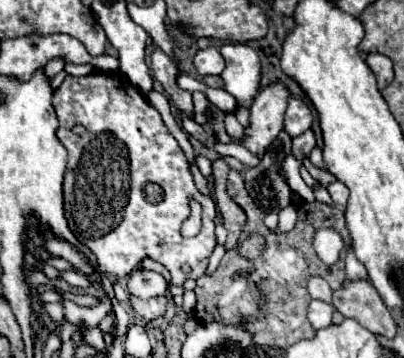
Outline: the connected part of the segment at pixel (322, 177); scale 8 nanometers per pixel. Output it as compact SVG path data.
M308 157L302 161L302 165L310 171L310 175L318 181L318 183L322 183L322 185L330 185L330 183L334 183L336 181L336 177L330 173L330 171L326 171L326 169L318 169L318 167L314 167L310 161L308 161Z

